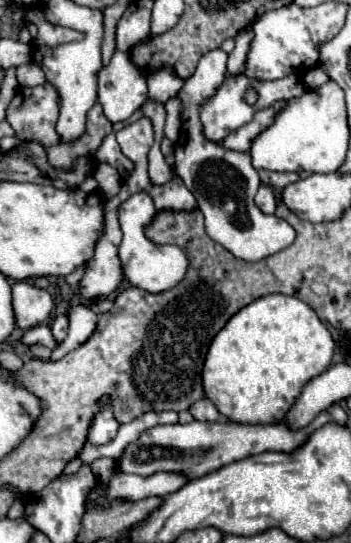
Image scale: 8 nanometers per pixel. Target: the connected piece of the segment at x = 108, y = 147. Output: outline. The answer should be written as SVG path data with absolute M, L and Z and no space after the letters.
M113 132L111 136L107 136L107 140L103 140L99 152L95 154L95 160L97 160L97 162L107 162L107 164L111 164L111 166L121 174L123 180L133 172L133 162L131 162L131 160L121 152L121 148L117 146L115 132Z

